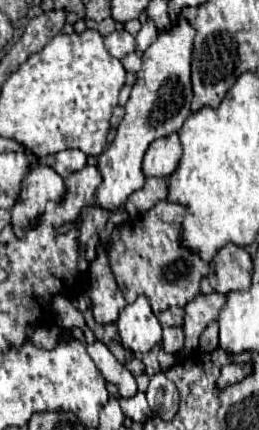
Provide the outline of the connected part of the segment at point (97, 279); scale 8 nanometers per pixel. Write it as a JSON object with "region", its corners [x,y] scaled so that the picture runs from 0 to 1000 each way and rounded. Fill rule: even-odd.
{"region":[[[394,563],[371,572],[371,605],[340,623],[340,688],[355,702],[355,730],[378,753],[448,749],[486,702],[448,665],[440,637],[417,614],[417,591]]]}

